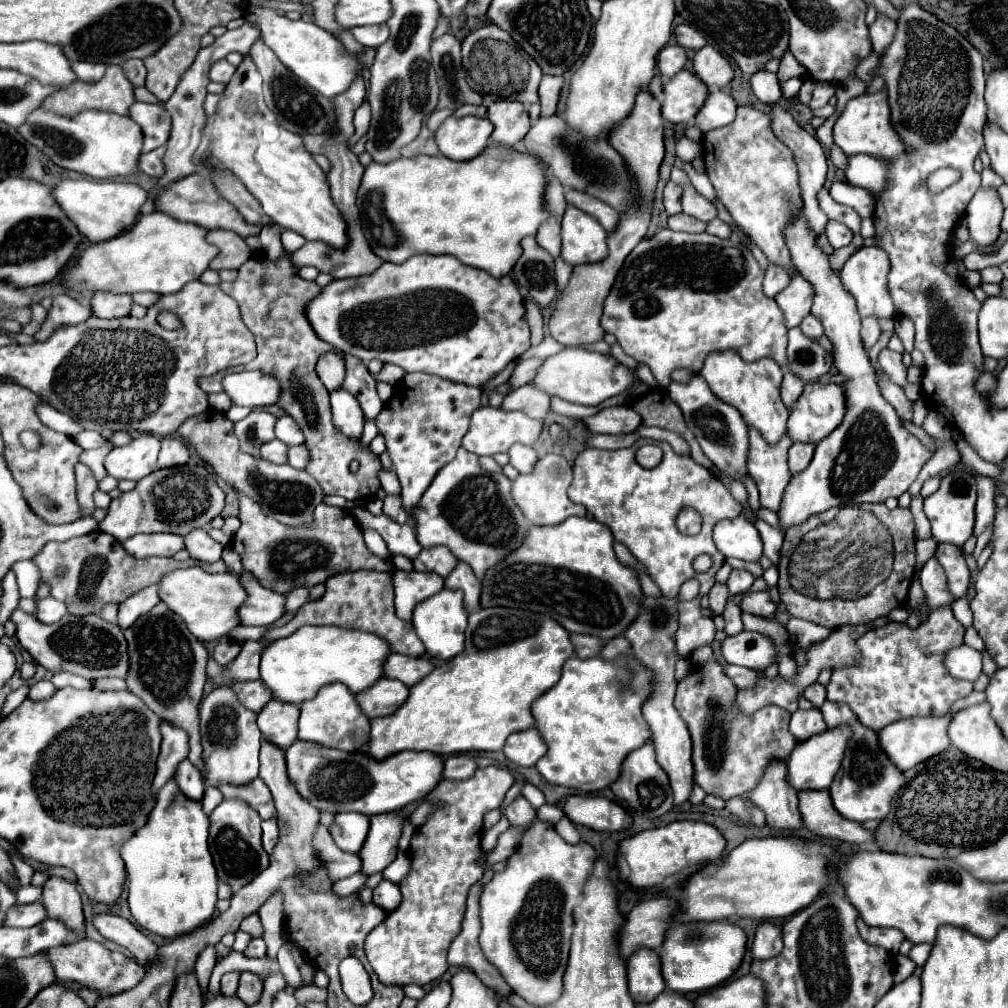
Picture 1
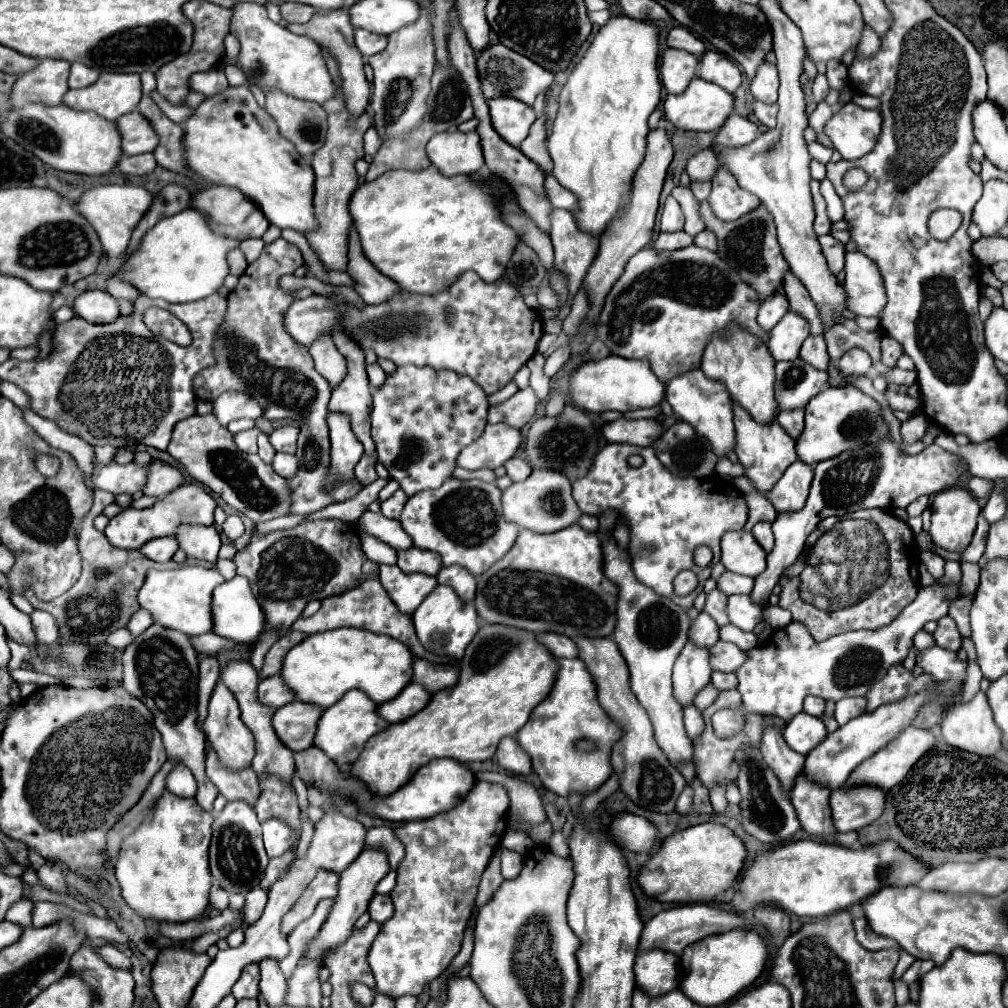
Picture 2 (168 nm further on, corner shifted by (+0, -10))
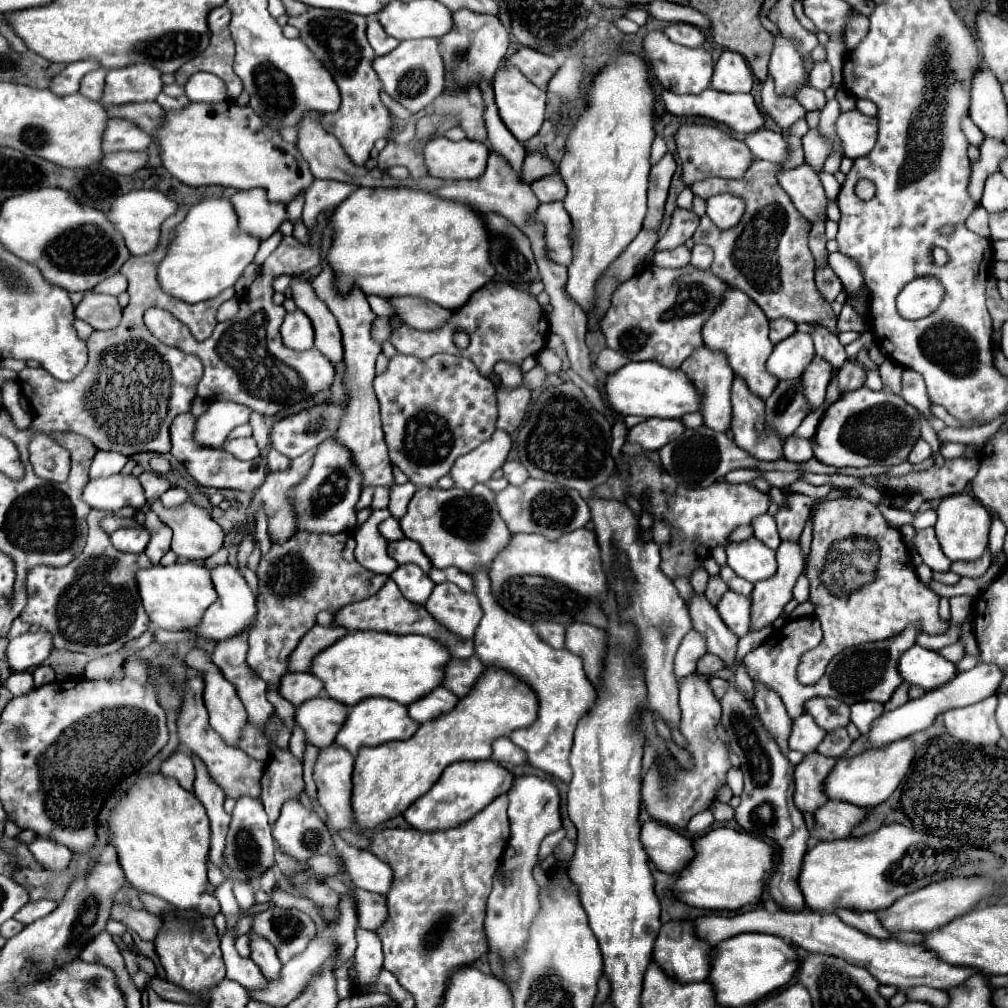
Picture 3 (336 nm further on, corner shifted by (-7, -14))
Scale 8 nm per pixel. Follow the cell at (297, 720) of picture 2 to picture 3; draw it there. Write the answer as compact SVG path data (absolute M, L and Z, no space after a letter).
M318 696L306 700L296 710L296 724L306 732L306 742L312 742L316 748L326 748L336 740L338 730L346 722L348 708L328 696Z

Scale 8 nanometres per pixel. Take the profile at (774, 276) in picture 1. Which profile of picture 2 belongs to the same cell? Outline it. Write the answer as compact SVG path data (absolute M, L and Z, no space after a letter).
M781 290L773 292L769 298L765 298L761 302L761 308L759 308L759 316L757 316L757 322L763 330L771 330L781 318L783 314L789 310L789 304L787 304L787 298Z

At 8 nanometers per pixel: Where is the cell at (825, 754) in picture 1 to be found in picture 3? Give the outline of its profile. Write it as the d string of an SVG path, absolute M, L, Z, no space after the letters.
M980 662L976 668L972 668L972 670L968 670L968 672L958 672L958 674L954 676L954 680L942 684L942 686L936 688L936 690L926 692L922 698L918 698L918 700L908 700L904 706L892 710L892 712L882 714L882 716L874 722L874 726L872 726L870 734L868 734L868 738L870 738L868 750L870 750L870 748L878 748L878 746L886 746L886 744L890 744L890 742L902 740L902 738L906 738L906 736L910 736L910 734L914 734L914 732L920 732L920 730L928 728L928 726L934 722L934 718L936 718L938 714L942 714L944 710L970 706L970 704L976 704L976 702L980 702L980 700L984 700L984 698L988 698L988 696L992 696L992 694L996 694L1002 678L1004 678L1004 672L1002 672L998 666L984 664L984 662Z

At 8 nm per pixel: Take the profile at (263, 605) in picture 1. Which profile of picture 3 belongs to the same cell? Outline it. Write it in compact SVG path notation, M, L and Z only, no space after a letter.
M222 564L210 570L212 576L212 584L214 590L218 592L218 600L204 612L202 622L194 628L190 628L188 632L192 632L194 636L202 636L208 640L222 640L222 638L230 638L234 634L240 634L242 630L246 630L248 626L254 624L256 618L256 598L252 594L252 590L248 588L244 576L238 572L238 568L230 566L230 564Z

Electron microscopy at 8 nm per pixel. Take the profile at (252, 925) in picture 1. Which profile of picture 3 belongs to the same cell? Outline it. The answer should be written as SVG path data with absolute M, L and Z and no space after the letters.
M272 866L272 868L268 868L262 876L260 876L260 888L266 892L266 894L270 894L272 890L274 890L274 886L276 886L276 866Z

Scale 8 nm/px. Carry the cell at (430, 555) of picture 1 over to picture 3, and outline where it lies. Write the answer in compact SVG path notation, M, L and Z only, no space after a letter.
M402 538L402 540L392 540L388 542L388 554L398 562L398 564L416 564L420 566L424 572L428 572L430 560L426 558L426 554L422 554L422 548L418 546L418 542L410 540L410 538Z

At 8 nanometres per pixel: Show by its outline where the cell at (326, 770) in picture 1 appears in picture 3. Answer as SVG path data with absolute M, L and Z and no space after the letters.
M478 760L478 762L458 762L450 764L440 780L434 784L434 788L418 798L406 812L406 822L420 830L420 832L436 832L436 830L448 830L454 826L464 824L474 814L484 810L494 798L508 794L508 790L514 784L514 774L500 766L494 760Z

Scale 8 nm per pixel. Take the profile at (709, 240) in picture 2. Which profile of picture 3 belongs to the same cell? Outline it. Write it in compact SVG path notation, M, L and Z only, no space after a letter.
M696 244L694 250L692 250L692 260L690 264L698 270L710 270L710 264L712 264L712 254L710 254L710 248L708 246L702 246L702 244Z

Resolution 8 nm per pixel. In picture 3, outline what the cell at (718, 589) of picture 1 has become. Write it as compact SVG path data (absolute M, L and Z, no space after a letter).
M690 630L678 652L676 652L676 658L674 658L674 674L676 678L686 678L690 674L694 674L694 666L698 662L698 658L706 654L706 642L702 642L702 634L698 634L696 630Z

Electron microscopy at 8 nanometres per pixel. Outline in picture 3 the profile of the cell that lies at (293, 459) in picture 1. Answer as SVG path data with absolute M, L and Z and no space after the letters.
M270 448L268 454L266 454L266 464L268 464L268 468L270 468L272 472L276 472L276 470L286 470L286 466L290 464L290 458L286 458L286 456L278 454L274 448Z

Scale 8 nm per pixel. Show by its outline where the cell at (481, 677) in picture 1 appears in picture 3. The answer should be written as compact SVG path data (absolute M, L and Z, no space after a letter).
M486 668L480 682L474 686L474 692L460 698L458 706L450 714L444 714L442 718L434 718L430 722L424 722L418 728L418 734L414 734L414 738L386 742L382 746L372 746L372 748L362 746L362 750L356 756L354 778L352 778L354 824L358 824L358 828L372 830L372 828L392 820L394 816L402 814L414 800L424 796L434 786L434 782L438 782L438 778L442 776L446 766L460 762L460 760L488 760L490 746L492 746L494 738L508 736L510 732L514 732L518 728L526 728L536 720L536 712L538 712L536 702L538 702L538 698L536 698L536 694L532 694L530 686L526 686L524 682L520 682L518 678L508 674L506 670L502 672L498 668Z

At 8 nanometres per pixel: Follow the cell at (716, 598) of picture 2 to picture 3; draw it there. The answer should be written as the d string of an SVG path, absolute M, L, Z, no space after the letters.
M710 578L708 580L708 588L706 588L706 598L716 606L718 604L718 598L728 590L728 586L722 582L722 578Z

